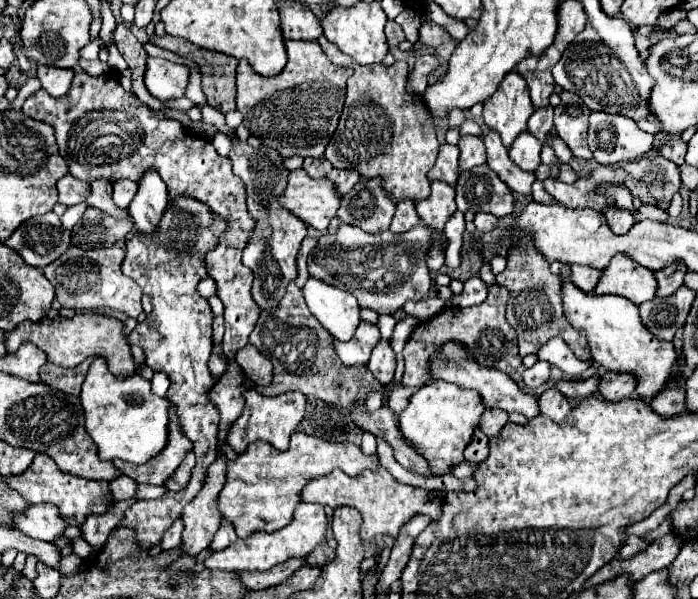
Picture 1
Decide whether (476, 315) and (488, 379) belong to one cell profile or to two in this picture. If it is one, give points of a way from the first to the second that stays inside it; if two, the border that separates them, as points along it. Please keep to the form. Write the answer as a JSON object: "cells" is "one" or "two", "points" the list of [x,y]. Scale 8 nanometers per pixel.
{"cells":"two","points":[[432,379],[428,371],[429,360],[445,342],[450,341],[463,343],[481,364],[499,369],[501,372],[509,375]]}

